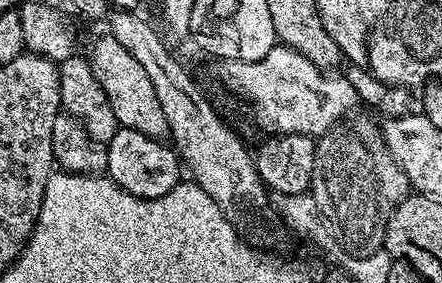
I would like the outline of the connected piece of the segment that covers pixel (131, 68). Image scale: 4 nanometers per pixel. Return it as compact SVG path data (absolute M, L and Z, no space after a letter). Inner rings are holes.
M104 35L89 52L91 70L101 83L109 103L113 107L113 115L117 115L120 126L133 131L141 131L141 135L149 135L156 139L168 136L165 111L161 111L161 103L157 103L157 95L153 95L153 83L149 83L149 75L145 75L145 67L117 43L117 39Z

